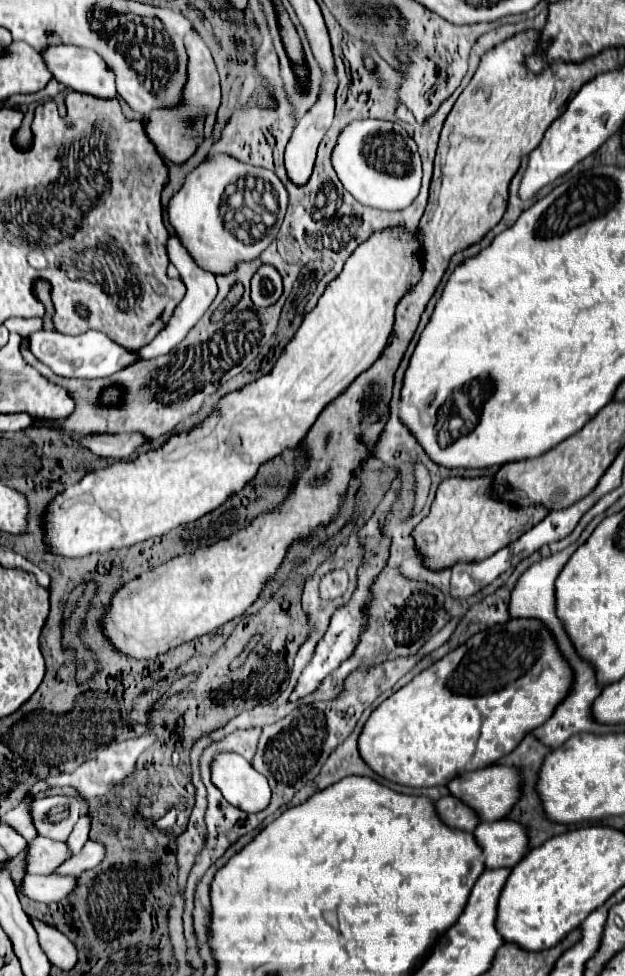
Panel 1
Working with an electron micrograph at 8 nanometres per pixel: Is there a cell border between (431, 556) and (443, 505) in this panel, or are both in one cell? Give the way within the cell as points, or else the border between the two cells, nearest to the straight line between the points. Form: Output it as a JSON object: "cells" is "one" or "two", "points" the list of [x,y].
{"cells":"one","points":[[433,552],[447,530]]}

